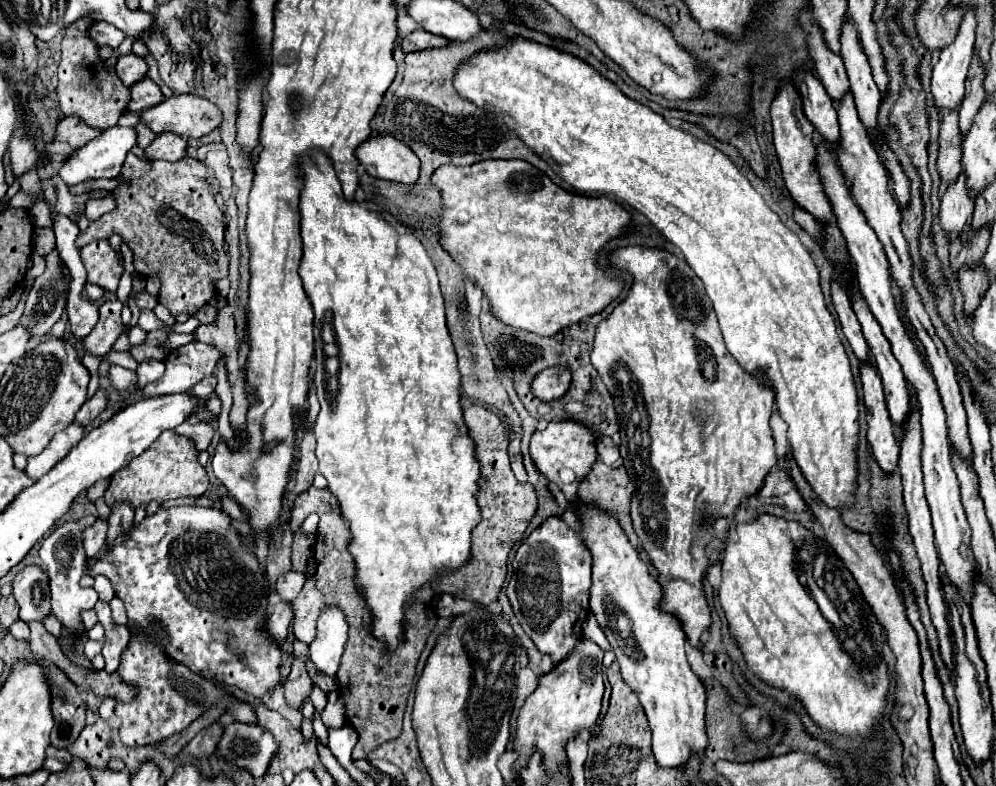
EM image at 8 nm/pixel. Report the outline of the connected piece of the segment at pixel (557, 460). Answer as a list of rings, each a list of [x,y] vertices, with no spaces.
[[[561,420],[561,422],[549,422],[545,430],[535,432],[531,438],[531,458],[541,474],[547,476],[549,482],[557,484],[565,495],[569,505],[578,502],[577,488],[579,482],[591,472],[595,460],[597,460],[597,440],[593,432],[573,420]]]

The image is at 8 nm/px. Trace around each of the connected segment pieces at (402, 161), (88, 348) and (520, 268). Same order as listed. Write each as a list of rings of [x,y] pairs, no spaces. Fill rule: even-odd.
[[[377,136],[357,148],[359,162],[373,178],[397,184],[415,184],[419,180],[419,158],[393,136]]]
[[[117,298],[107,300],[99,308],[101,316],[95,328],[91,330],[91,334],[85,338],[85,352],[93,356],[105,356],[113,348],[113,344],[125,330],[121,322],[121,308],[123,308],[123,302]]]
[[[487,160],[487,162],[479,162],[479,164],[471,164],[471,166],[441,166],[437,168],[435,176],[433,176],[433,184],[441,190],[443,196],[443,220],[441,220],[441,228],[439,228],[439,236],[441,236],[441,246],[443,250],[447,250],[453,260],[465,270],[467,276],[471,276],[485,292],[485,296],[491,302],[491,308],[495,314],[499,314],[499,318],[505,324],[511,324],[513,328],[521,328],[527,332],[535,332],[541,336],[553,336],[555,332],[559,332],[565,326],[571,326],[591,314],[599,314],[599,310],[603,310],[613,298],[619,296],[621,288],[623,288],[623,280],[605,274],[605,270],[599,270],[597,256],[599,250],[613,238],[619,238],[621,234],[627,234],[627,230],[631,232],[631,214],[613,198],[609,196],[581,196],[581,194],[573,194],[563,190],[561,186],[557,186],[555,182],[551,182],[551,178],[547,174],[543,174],[541,170],[537,170],[533,164],[527,164],[523,160]]]

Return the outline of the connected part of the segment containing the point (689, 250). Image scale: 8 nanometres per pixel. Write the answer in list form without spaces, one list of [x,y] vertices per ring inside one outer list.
[[[517,38],[511,46],[505,46],[501,50],[491,48],[491,50],[483,50],[483,52],[477,52],[475,56],[471,56],[465,64],[461,64],[457,68],[455,88],[457,88],[457,92],[465,100],[471,100],[479,108],[501,116],[505,120],[505,124],[529,148],[533,148],[569,186],[573,186],[579,192],[613,194],[617,200],[627,202],[631,208],[635,208],[641,214],[645,214],[659,228],[659,232],[663,232],[665,238],[671,244],[675,244],[685,254],[687,264],[703,280],[705,292],[711,298],[711,302],[713,302],[713,308],[715,308],[715,312],[719,316],[719,324],[721,324],[721,332],[723,332],[723,340],[725,340],[727,350],[733,354],[733,358],[743,366],[743,370],[747,374],[757,376],[757,378],[763,376],[761,384],[773,390],[777,412],[781,414],[781,418],[789,426],[787,428],[787,442],[791,446],[791,454],[793,454],[797,466],[801,468],[805,480],[809,482],[811,490],[829,508],[835,508],[835,510],[853,508],[853,504],[855,504],[855,488],[857,488],[857,442],[859,442],[859,408],[857,408],[857,404],[859,404],[859,396],[857,396],[857,388],[855,388],[855,380],[853,380],[853,372],[851,372],[851,364],[849,364],[847,352],[843,348],[841,338],[837,336],[835,320],[833,320],[831,312],[825,306],[823,292],[821,292],[821,286],[819,286],[819,270],[817,270],[813,258],[809,256],[807,248],[801,244],[797,234],[791,232],[787,226],[783,226],[779,216],[753,190],[753,186],[737,170],[737,166],[723,152],[719,152],[715,146],[711,146],[707,142],[701,142],[701,140],[693,138],[691,134],[669,126],[659,114],[651,112],[647,106],[643,106],[643,104],[627,98],[627,96],[623,96],[621,90],[613,82],[603,78],[595,68],[591,68],[583,60],[579,60],[579,58],[575,58],[571,54],[563,54],[563,52],[559,52],[555,48],[549,48],[549,46],[543,46],[543,44],[523,40],[523,38]]]

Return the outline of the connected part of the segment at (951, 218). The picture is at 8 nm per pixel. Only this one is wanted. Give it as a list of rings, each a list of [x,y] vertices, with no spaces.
[[[961,172],[959,178],[947,186],[941,198],[941,226],[947,234],[967,232],[967,228],[971,228],[973,208],[975,200],[967,188],[967,176]]]

